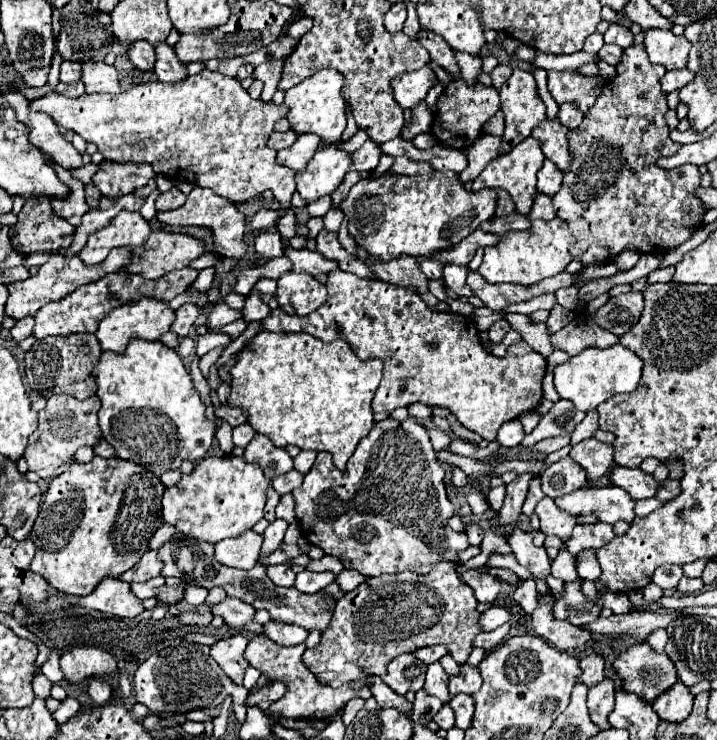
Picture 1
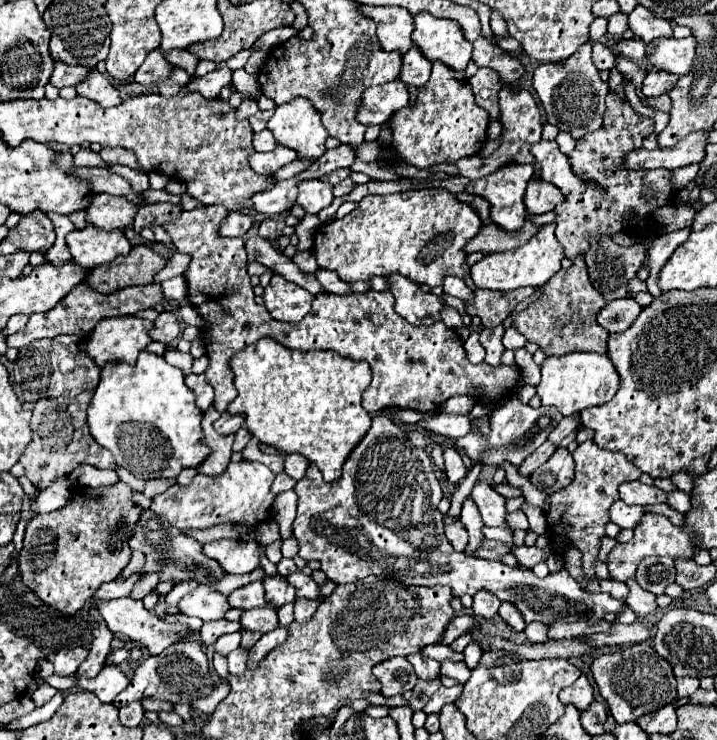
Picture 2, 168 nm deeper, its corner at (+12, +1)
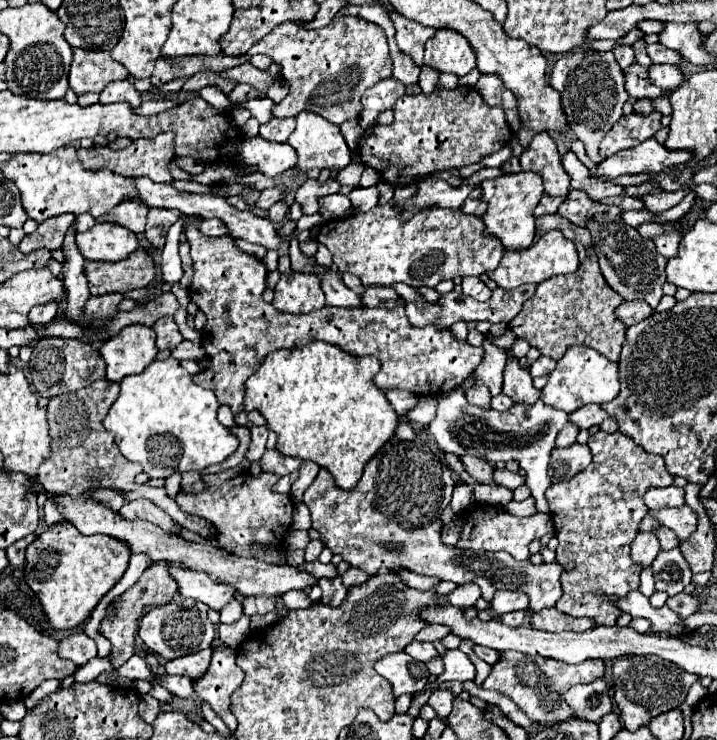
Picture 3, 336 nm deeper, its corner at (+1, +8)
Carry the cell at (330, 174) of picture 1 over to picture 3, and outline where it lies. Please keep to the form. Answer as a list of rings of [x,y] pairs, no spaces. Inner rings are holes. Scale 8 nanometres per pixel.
[[[335,192],[335,194],[329,194],[329,196],[321,196],[319,198],[319,214],[325,218],[325,220],[337,220],[337,218],[345,218],[349,216],[351,212],[351,202],[347,196]]]

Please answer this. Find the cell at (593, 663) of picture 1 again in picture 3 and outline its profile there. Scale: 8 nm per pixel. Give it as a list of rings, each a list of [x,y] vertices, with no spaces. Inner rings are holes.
[[[593,680],[591,684],[579,684],[565,694],[567,704],[575,710],[573,716],[599,722],[607,712],[613,710],[609,688],[603,680]]]

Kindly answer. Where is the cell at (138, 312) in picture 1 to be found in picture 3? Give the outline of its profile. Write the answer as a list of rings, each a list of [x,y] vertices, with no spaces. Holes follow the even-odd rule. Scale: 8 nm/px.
[[[133,324],[105,340],[99,354],[107,362],[107,380],[119,382],[129,374],[143,372],[157,356],[155,332],[149,326]]]

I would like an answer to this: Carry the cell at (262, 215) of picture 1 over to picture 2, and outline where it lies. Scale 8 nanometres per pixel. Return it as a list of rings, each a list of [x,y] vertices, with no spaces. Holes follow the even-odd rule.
[[[230,211],[226,215],[226,219],[220,223],[218,235],[222,235],[222,237],[244,237],[250,227],[252,227],[252,219],[248,215]]]

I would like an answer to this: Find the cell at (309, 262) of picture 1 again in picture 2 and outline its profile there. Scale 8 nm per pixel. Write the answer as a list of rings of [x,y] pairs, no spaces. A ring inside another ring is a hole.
[[[318,269],[318,271],[316,271],[316,277],[320,279],[322,287],[324,287],[328,293],[334,293],[334,295],[350,295],[350,293],[352,293],[350,285],[344,283],[342,279],[338,279],[338,275],[334,275],[334,271]]]

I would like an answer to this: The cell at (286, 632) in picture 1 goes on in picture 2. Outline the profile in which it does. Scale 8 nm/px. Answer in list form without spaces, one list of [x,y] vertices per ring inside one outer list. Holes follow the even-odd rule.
[[[262,607],[262,609],[250,609],[244,611],[240,617],[240,623],[248,631],[260,631],[260,633],[270,633],[278,627],[278,615],[272,607]]]

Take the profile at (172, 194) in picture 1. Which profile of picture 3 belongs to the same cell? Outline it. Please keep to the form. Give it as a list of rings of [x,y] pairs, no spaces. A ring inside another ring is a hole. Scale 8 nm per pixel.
[[[149,208],[145,236],[147,236],[147,240],[151,242],[151,246],[163,248],[163,244],[165,244],[165,234],[167,234],[169,226],[179,220],[179,216],[181,216],[181,212],[175,212],[175,210]]]

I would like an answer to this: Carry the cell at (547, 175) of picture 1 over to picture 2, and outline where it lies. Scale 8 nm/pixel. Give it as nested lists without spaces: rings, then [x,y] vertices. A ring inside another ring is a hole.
[[[532,179],[526,189],[524,205],[530,215],[542,215],[552,211],[558,203],[564,201],[564,195],[560,191],[554,191],[556,187],[548,187],[548,183],[542,183],[542,179]]]

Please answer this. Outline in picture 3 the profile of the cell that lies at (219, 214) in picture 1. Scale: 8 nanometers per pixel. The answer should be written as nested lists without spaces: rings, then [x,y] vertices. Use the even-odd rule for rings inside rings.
[[[187,218],[185,220],[185,234],[187,242],[191,246],[191,258],[195,266],[195,276],[189,286],[189,296],[197,304],[197,308],[207,316],[207,324],[201,330],[201,346],[207,352],[207,358],[211,360],[209,368],[205,368],[201,374],[193,376],[193,382],[211,388],[219,400],[219,404],[227,404],[233,414],[243,410],[243,394],[245,394],[245,380],[259,368],[267,352],[279,350],[279,348],[303,348],[305,344],[313,340],[323,340],[335,346],[341,346],[345,352],[355,356],[375,356],[381,360],[381,370],[374,377],[374,382],[379,390],[407,390],[417,396],[429,396],[437,398],[441,394],[447,394],[461,386],[461,382],[473,372],[479,362],[483,360],[483,348],[471,346],[467,340],[457,340],[449,328],[437,328],[437,326],[425,326],[415,328],[405,314],[403,306],[395,308],[331,308],[329,304],[317,312],[295,316],[279,312],[273,304],[267,304],[263,300],[265,290],[265,278],[267,270],[265,264],[257,258],[245,254],[241,248],[237,248],[235,238],[231,236],[219,236],[211,238],[205,236],[199,226],[203,218]]]

